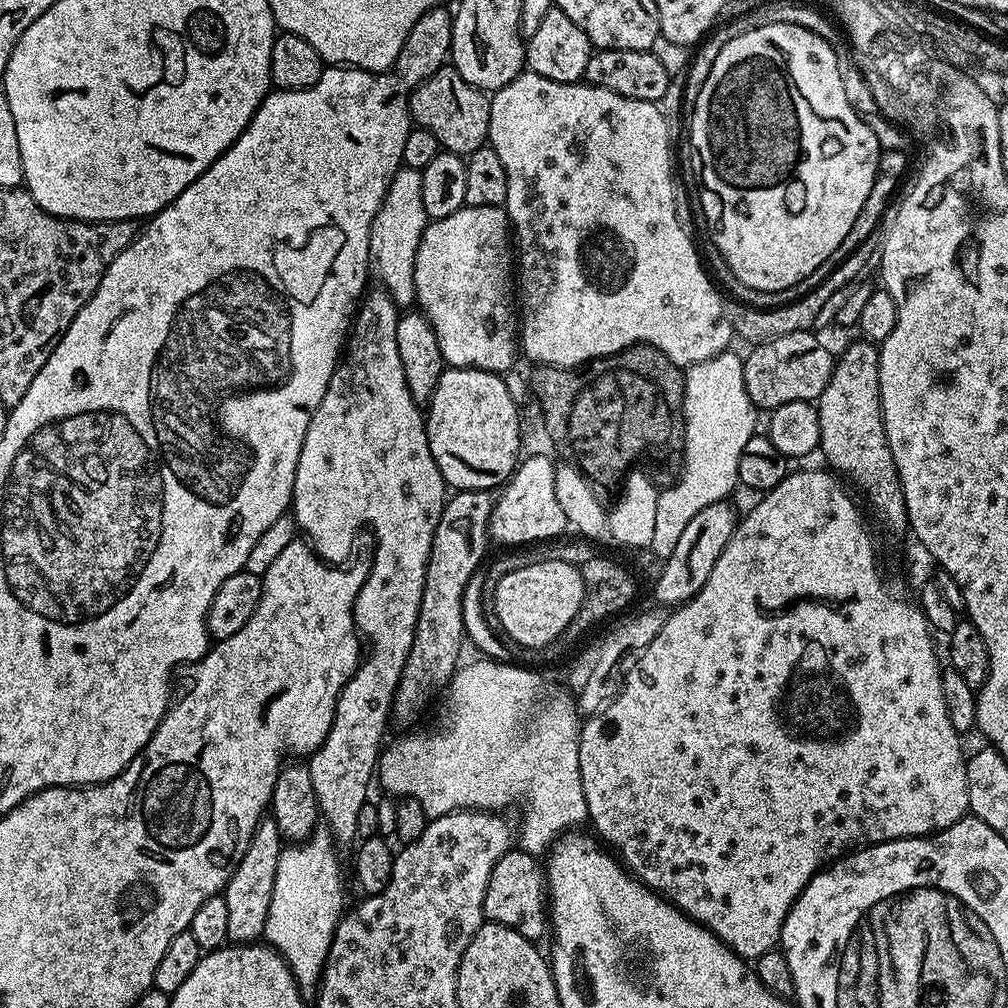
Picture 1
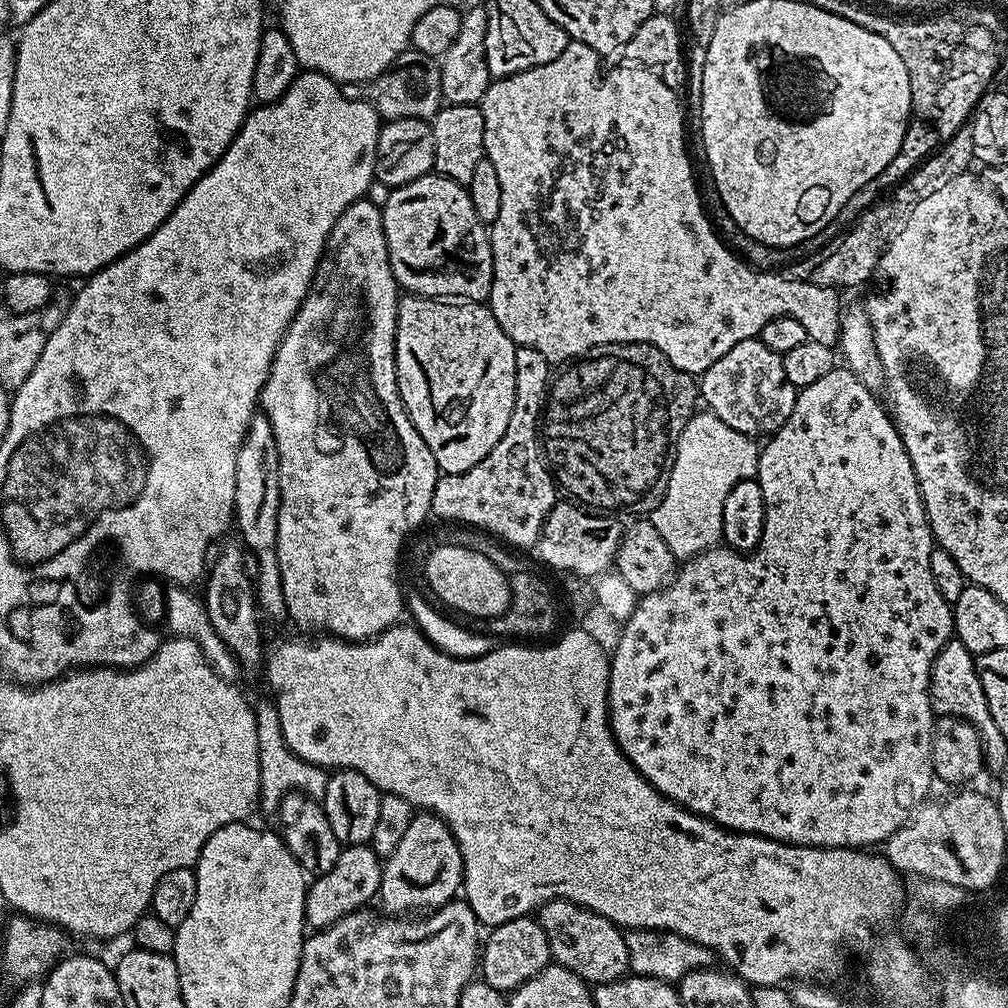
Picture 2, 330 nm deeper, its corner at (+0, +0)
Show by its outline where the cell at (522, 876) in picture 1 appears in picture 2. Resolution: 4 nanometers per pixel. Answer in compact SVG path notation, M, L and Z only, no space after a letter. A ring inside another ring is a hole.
M548 900L538 909L538 923L546 934L551 959L589 985L609 984L629 971L624 932L605 916L591 912L583 904Z

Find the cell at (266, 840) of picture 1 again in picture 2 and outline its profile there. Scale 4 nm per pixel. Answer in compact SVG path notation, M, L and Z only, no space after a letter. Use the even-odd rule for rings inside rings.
M225 539L224 549L216 556L216 561L211 561L206 572L208 585L202 591L202 599L206 606L206 614L210 618L210 626L214 626L214 632L226 642L226 646L236 655L236 661L245 669L261 667L266 656L266 644L264 648L264 636L260 633L260 623L262 617L256 607L256 589L253 580L247 576L245 568L242 567L242 558L246 554L246 549L239 539Z

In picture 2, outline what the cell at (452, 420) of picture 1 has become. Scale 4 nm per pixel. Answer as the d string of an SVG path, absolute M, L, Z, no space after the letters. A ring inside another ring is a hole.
M404 294L400 296L400 305L396 315L396 381L404 409L408 412L410 422L422 434L422 442L430 446L430 454L434 454L436 467L444 474L462 474L470 470L470 466L478 466L494 446L498 446L498 438L506 434L506 426L510 423L510 410L514 410L514 354L517 345L504 333L502 326L494 318L492 309L480 302L445 302L440 298L426 296L413 296Z

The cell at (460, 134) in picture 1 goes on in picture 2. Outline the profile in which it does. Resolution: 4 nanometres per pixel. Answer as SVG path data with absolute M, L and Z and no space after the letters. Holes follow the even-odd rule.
M409 50L401 54L397 60L381 76L376 76L367 85L368 93L366 99L369 104L373 104L376 113L380 115L381 121L401 120L410 118L411 120L431 121L432 117L440 111L442 107L442 95L440 90L440 65L433 57L422 54L415 50Z

